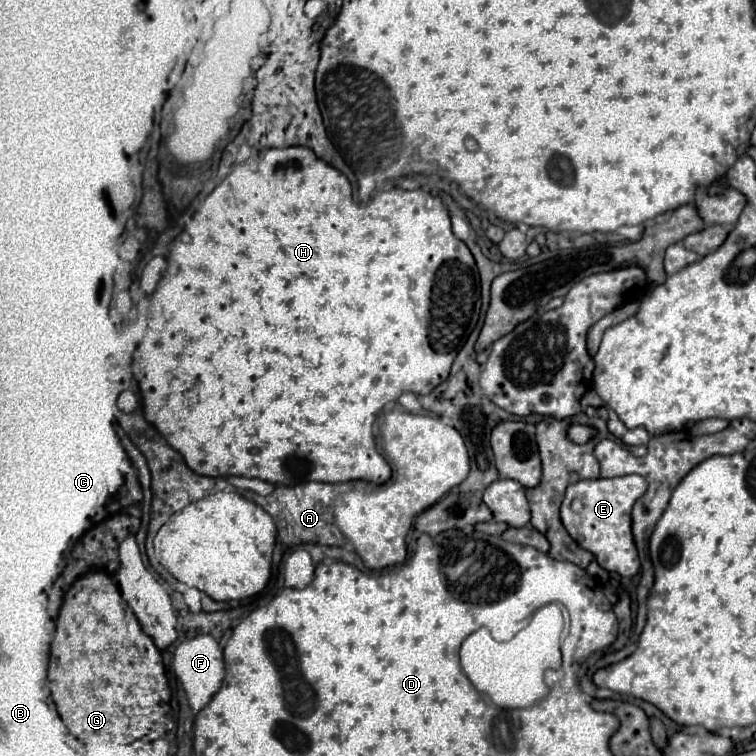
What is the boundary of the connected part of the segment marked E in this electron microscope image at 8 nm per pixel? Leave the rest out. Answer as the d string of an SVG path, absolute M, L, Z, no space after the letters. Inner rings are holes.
M641 475L577 481L567 487L559 511L561 523L579 547L595 555L597 563L603 569L615 571L621 577L633 577L637 575L641 563L631 533L631 509L645 491L647 491L647 481Z

